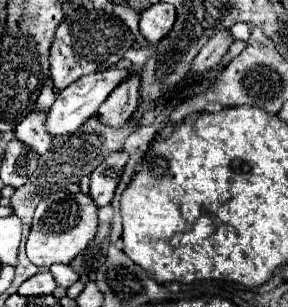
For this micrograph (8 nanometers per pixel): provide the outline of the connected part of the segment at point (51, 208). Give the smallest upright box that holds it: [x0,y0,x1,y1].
[27,193,97,267]

